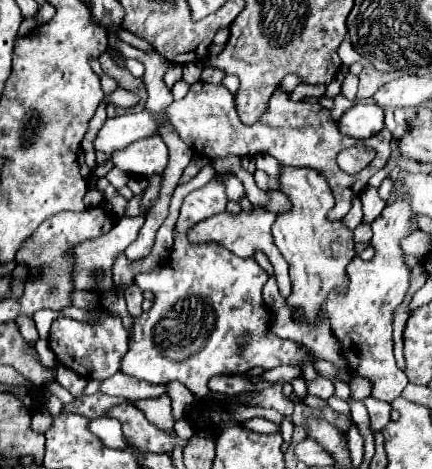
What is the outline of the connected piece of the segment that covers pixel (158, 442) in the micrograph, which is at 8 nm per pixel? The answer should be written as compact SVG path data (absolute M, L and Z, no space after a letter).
M131 403L117 405L117 407L113 407L111 411L108 411L105 416L119 419L121 425L123 425L123 433L141 451L169 453L175 445L183 445L185 447L185 443L181 439L177 439L175 433L165 433L165 431L157 429L155 425L151 425L145 419L145 415Z

